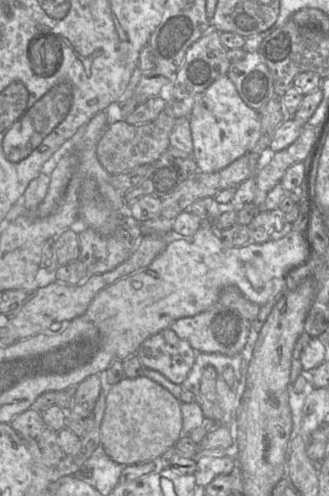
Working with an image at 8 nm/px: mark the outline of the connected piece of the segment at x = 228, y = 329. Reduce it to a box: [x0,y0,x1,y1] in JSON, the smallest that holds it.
[169,286,260,356]

